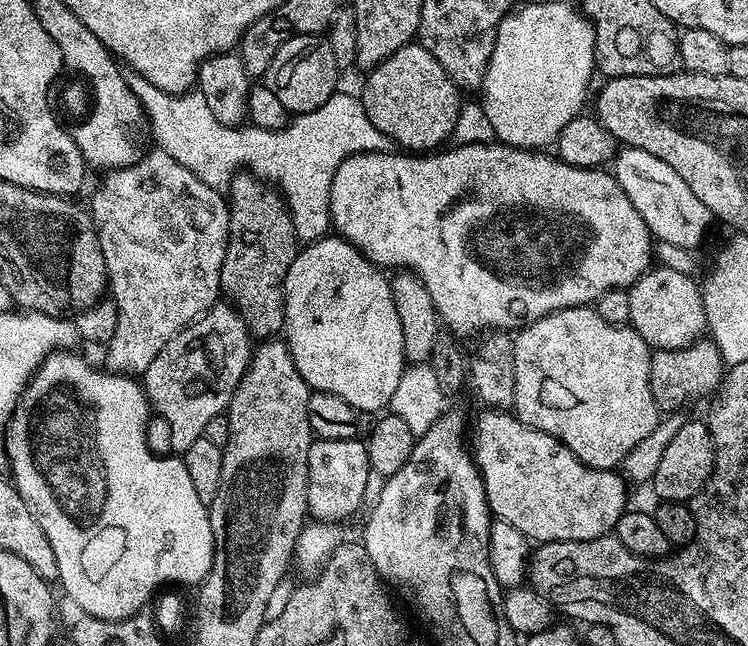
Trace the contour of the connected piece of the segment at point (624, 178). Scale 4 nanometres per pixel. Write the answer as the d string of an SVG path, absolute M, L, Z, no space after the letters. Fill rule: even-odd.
M624 146L617 151L614 175L618 186L622 188L626 198L630 198L634 210L638 210L642 222L646 222L648 231L659 243L696 250L703 242L708 227L714 224L714 217L709 208L698 202L694 190L690 190L690 186L682 182L682 174L678 174L678 170L666 166L662 158L646 154L646 150Z

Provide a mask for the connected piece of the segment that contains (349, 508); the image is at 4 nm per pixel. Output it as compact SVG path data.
M313 439L308 459L308 510L317 521L341 522L364 504L369 474L368 446L363 439Z

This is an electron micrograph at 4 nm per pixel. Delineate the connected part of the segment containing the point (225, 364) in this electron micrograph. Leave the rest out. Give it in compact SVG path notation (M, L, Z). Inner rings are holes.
M217 302L187 328L181 330L166 346L162 346L162 354L150 362L142 377L142 387L148 396L148 403L162 419L168 423L168 432L172 435L171 451L182 454L194 446L194 442L204 439L204 431L210 421L225 415L228 405L232 403L232 395L241 378L248 371L248 362L254 351L254 340L250 335L246 322L240 313L227 302Z

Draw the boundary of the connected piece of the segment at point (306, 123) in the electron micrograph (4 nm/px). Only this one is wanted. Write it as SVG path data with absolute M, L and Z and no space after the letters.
M129 75L128 92L140 99L148 118L151 139L159 151L186 166L206 186L227 189L237 172L247 170L275 186L283 196L296 227L296 239L311 242L329 235L332 215L328 209L330 186L338 166L359 152L391 152L392 140L366 118L359 95L337 90L318 110L301 112L277 132L251 126L232 127L214 118L198 90L173 94L158 90L146 78Z

